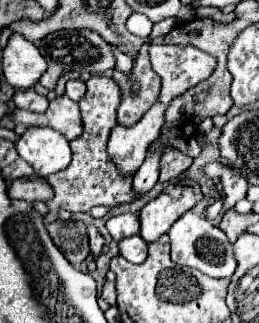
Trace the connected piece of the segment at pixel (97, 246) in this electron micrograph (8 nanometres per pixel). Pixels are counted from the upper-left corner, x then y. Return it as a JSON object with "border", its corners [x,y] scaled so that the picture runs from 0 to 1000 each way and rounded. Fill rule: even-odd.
{"border":[[[344,697],[336,721],[344,721],[344,752],[351,752],[351,783],[359,783],[359,796],[382,796],[390,771],[398,771],[398,734],[359,697]]]}

